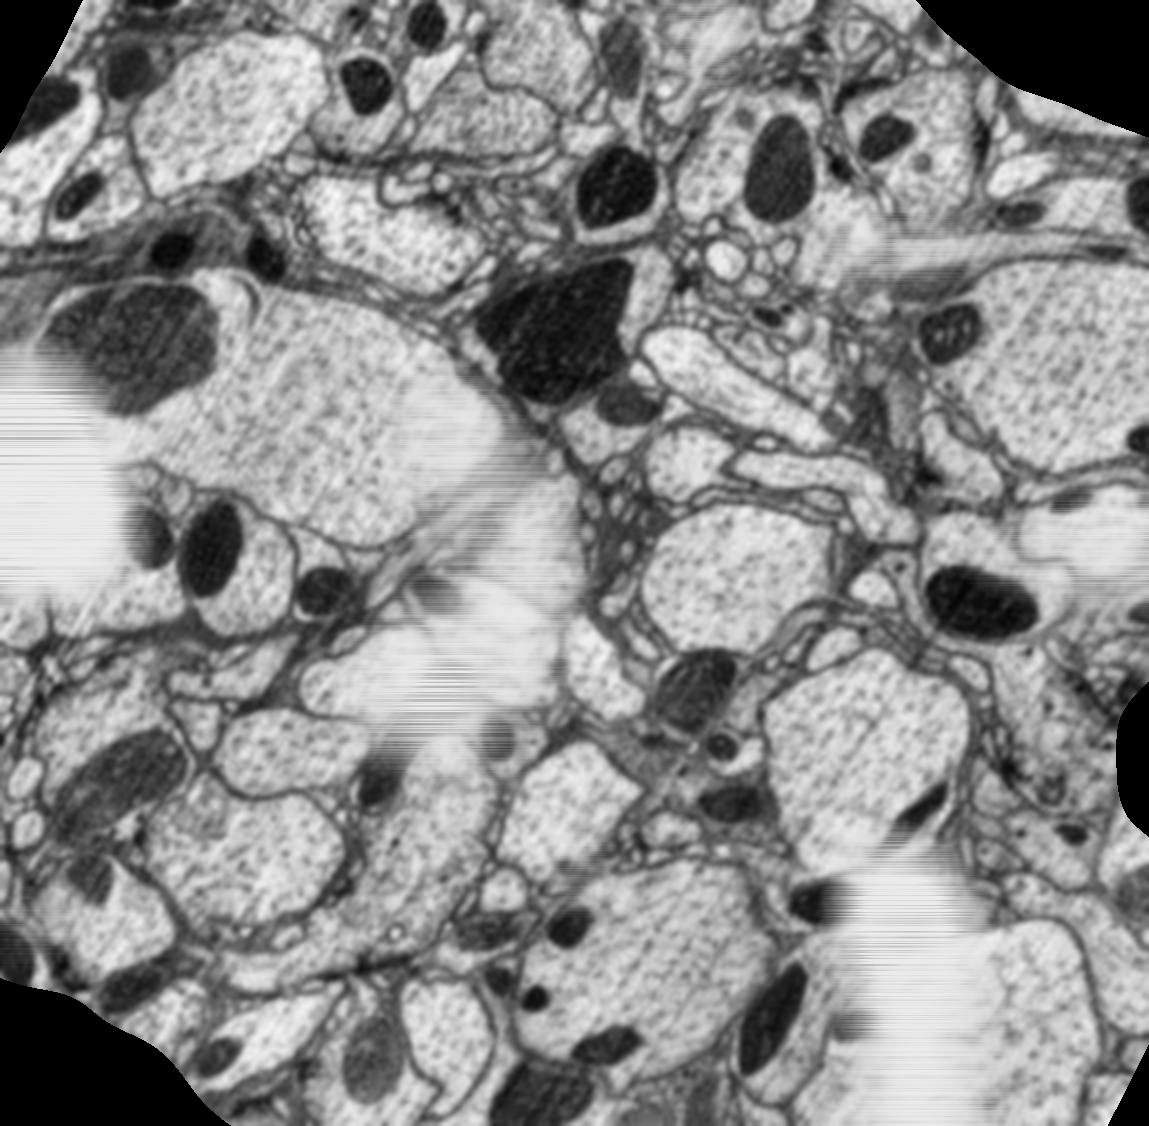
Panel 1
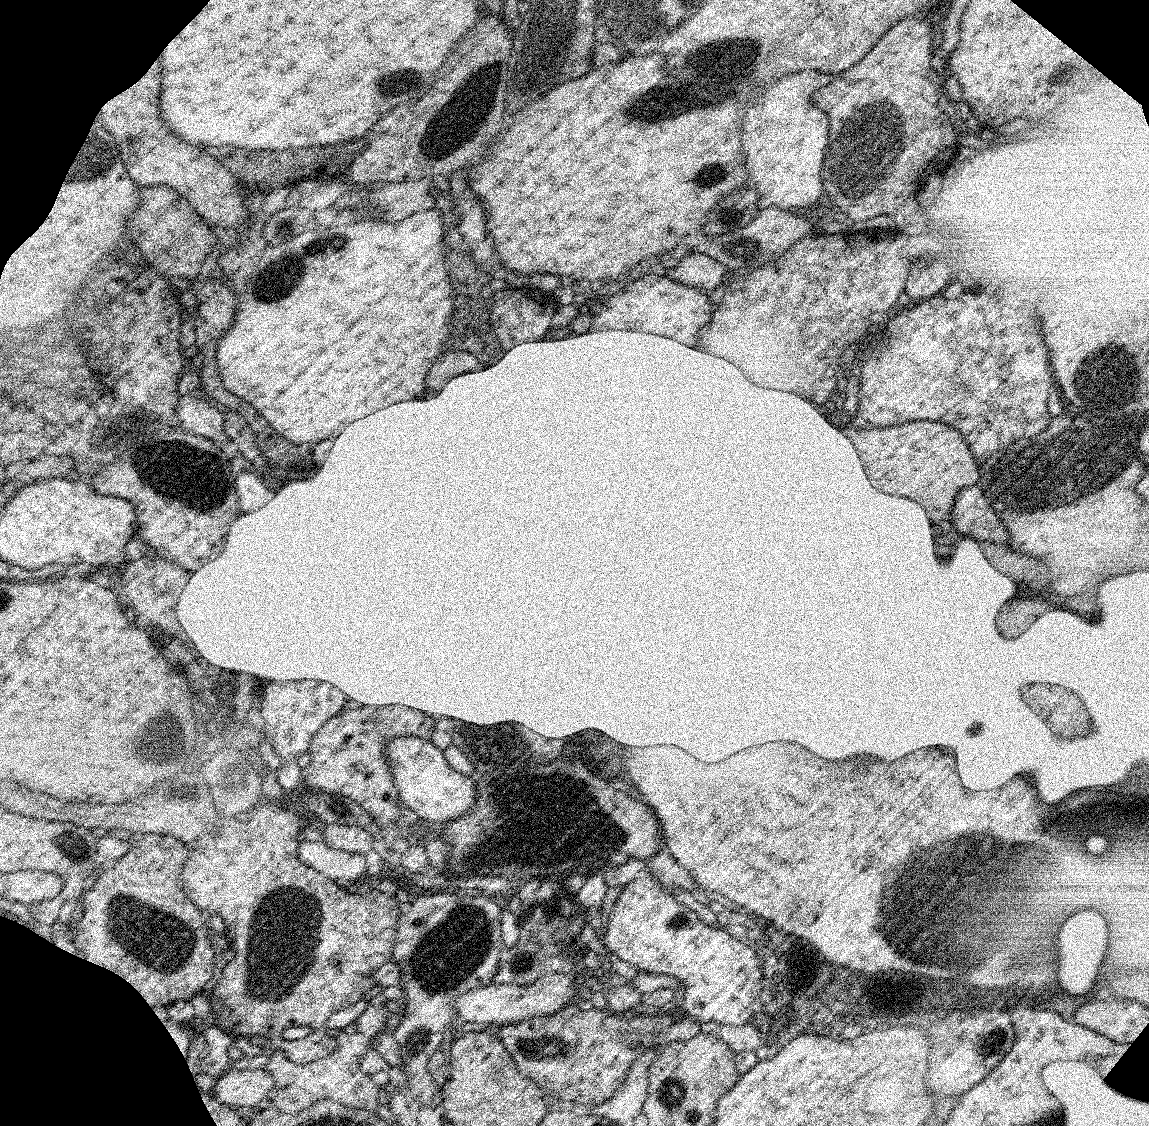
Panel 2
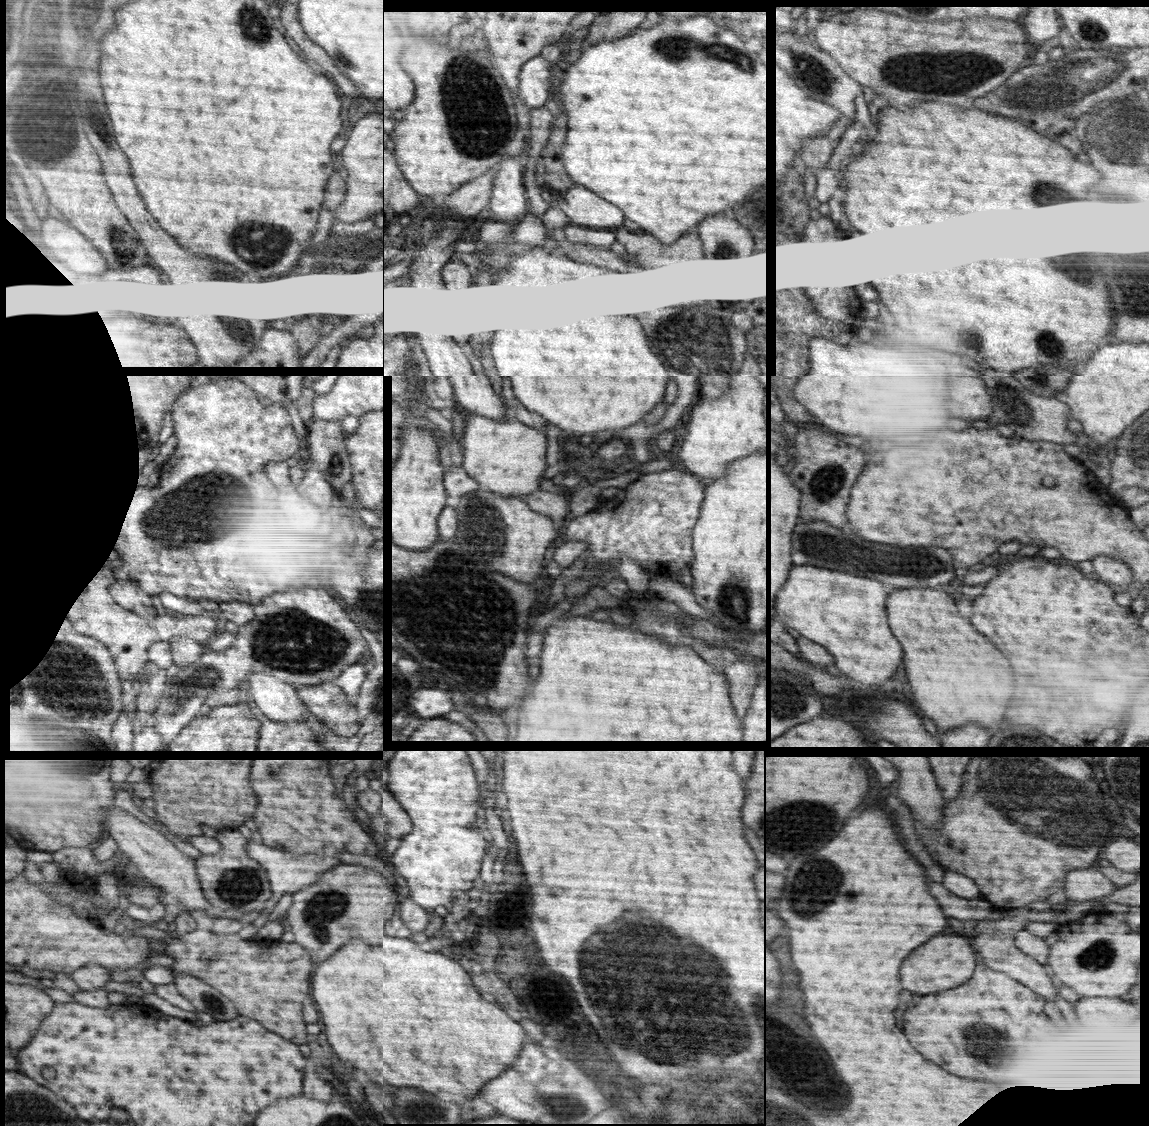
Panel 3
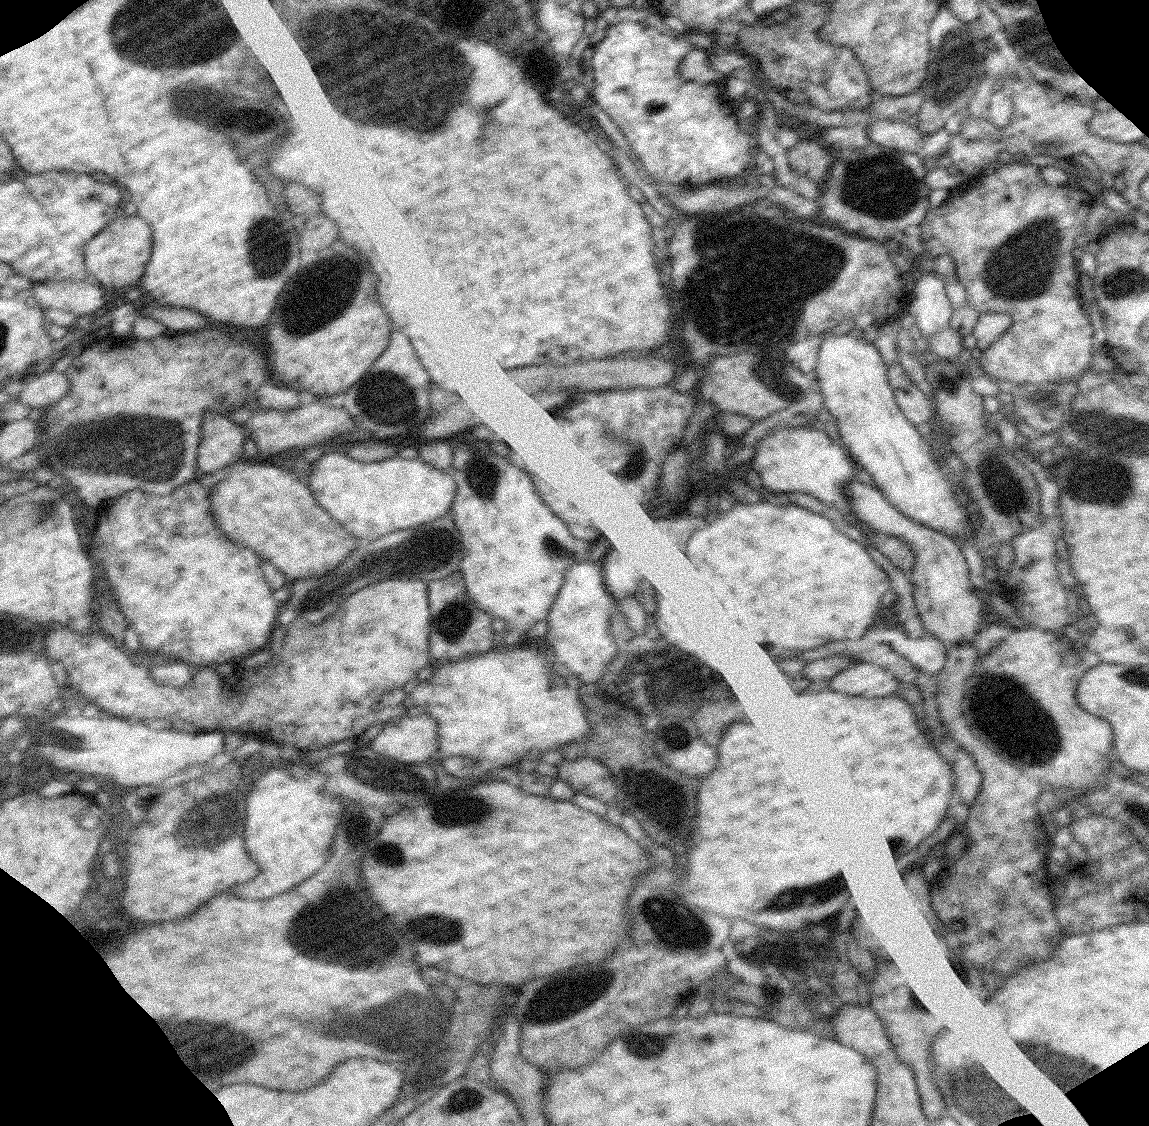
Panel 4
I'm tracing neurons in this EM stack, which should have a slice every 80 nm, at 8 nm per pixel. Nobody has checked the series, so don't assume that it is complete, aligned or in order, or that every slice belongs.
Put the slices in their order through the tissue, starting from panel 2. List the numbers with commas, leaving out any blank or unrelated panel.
2, 3, 1, 4

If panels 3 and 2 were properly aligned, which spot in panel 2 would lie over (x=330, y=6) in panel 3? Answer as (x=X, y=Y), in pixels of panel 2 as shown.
(x=15, y=528)

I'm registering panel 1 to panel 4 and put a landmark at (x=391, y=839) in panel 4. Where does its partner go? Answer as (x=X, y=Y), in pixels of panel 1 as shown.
(x=538, y=983)

